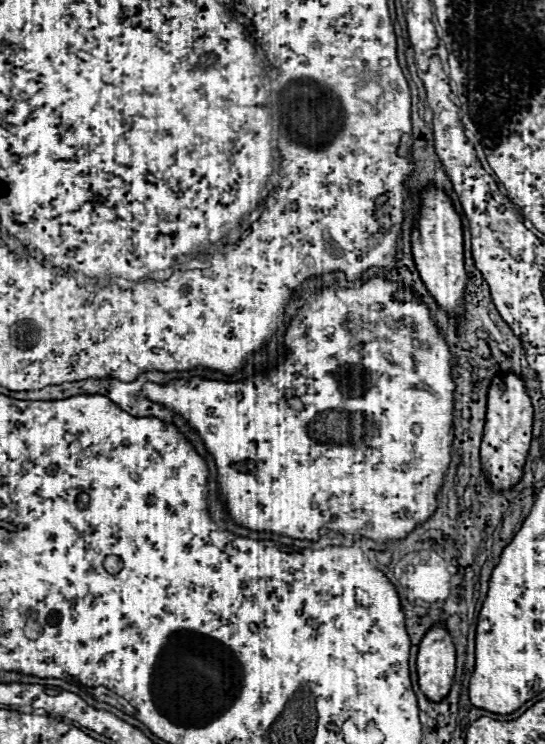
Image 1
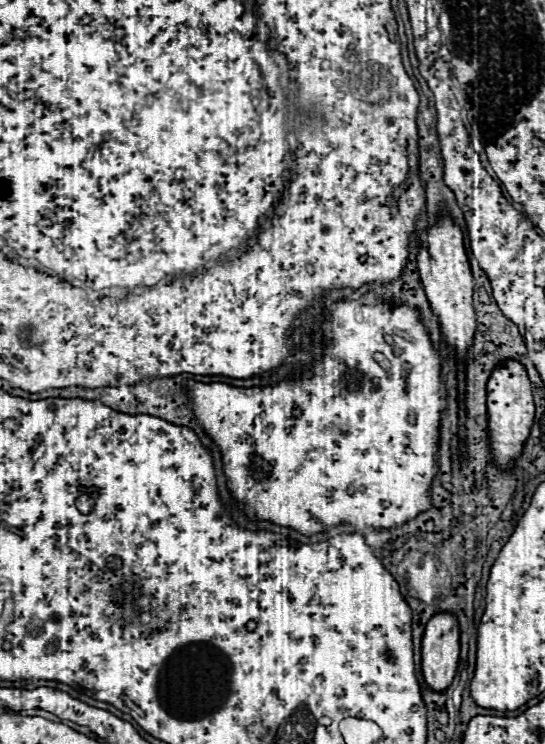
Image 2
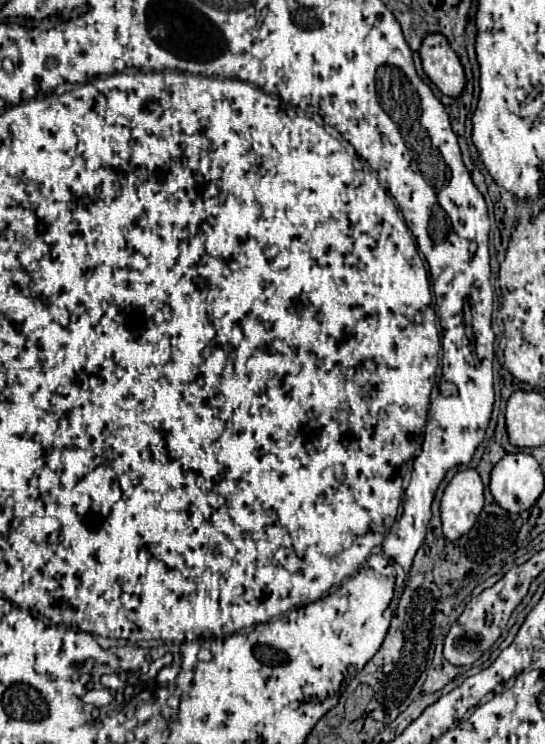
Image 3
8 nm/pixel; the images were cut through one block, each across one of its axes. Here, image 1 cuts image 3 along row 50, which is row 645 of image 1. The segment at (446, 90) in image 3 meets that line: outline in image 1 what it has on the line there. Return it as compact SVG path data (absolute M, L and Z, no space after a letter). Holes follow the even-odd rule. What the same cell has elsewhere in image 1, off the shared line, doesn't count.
M436 622L422 638L416 668L420 690L434 702L442 700L452 686L456 668L456 650L444 624Z

